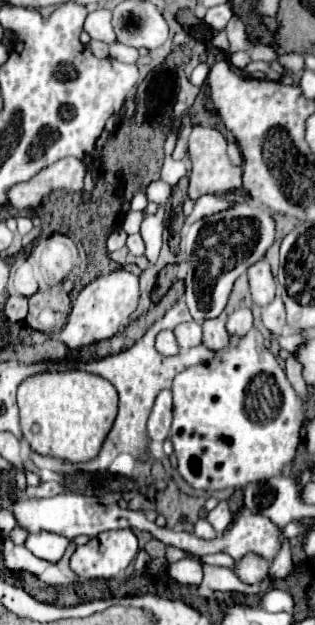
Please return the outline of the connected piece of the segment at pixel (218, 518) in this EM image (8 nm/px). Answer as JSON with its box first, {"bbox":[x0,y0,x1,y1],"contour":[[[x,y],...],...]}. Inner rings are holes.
{"bbox":[208,500,232,534],"contour":[[[222,500],[210,514],[208,514],[208,522],[212,524],[212,528],[222,534],[222,530],[226,530],[232,524],[232,514],[228,510],[228,504]]]}

